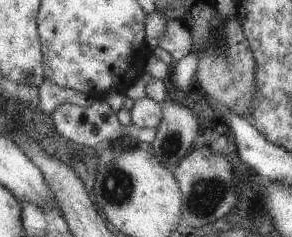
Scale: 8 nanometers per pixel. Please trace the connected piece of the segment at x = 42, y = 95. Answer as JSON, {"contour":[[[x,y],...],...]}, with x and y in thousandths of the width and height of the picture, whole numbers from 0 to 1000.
{"contour":[[[158,329],[144,338],[137,363],[127,363],[127,388],[130,451],[140,473],[168,494],[182,464],[223,426],[247,422],[250,435],[271,451],[305,447],[318,426],[318,418],[295,405],[295,397],[281,397],[281,388],[267,388],[267,380],[199,363]]]}

